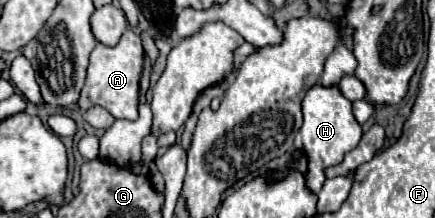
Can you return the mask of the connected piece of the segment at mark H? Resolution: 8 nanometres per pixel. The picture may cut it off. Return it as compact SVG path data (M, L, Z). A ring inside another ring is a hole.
M314 85L302 101L302 113L304 113L304 125L300 129L300 135L308 157L308 169L304 179L306 187L312 193L318 193L326 179L324 171L332 165L342 163L344 155L358 145L358 141L362 139L362 127L352 115L352 103L338 91L338 87L326 89L322 85Z

